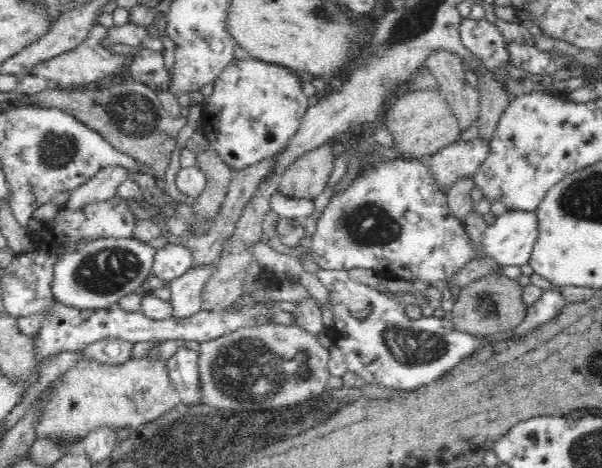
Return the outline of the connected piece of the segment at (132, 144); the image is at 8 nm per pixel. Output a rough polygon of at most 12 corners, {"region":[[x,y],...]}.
{"region":[[130,79],[29,95],[165,176],[187,118]]}

